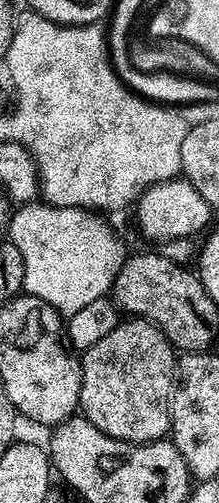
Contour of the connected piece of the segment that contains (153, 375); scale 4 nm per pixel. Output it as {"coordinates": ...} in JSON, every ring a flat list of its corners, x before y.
{"coordinates":[[133,317,121,321,114,332,106,332,89,350,83,351,80,363,79,413,94,424,106,436,114,436,123,442,159,442,169,433,169,410,173,387,177,379,177,351,168,343,163,332,144,321]]}

